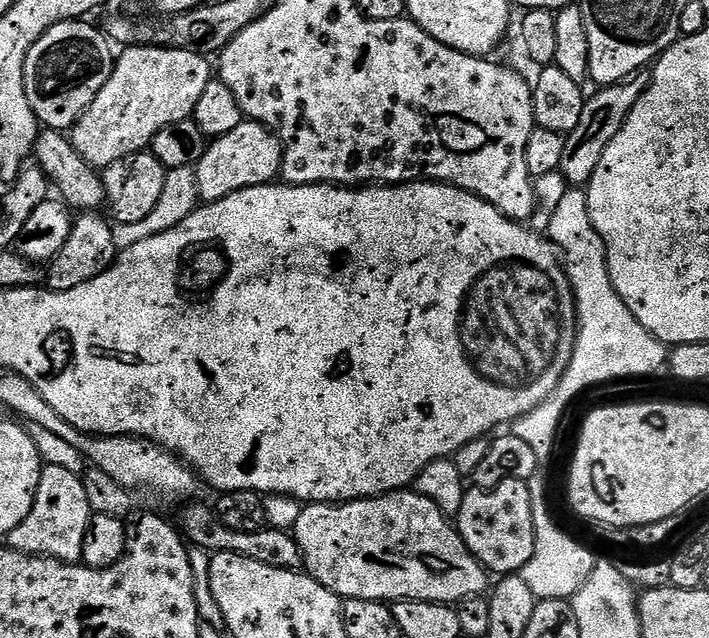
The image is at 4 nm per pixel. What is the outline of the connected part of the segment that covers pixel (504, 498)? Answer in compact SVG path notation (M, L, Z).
M507 480L493 488L471 491L463 493L454 516L454 527L461 540L485 572L497 572L495 575L500 578L518 574L529 562L535 542L531 498L525 481Z

